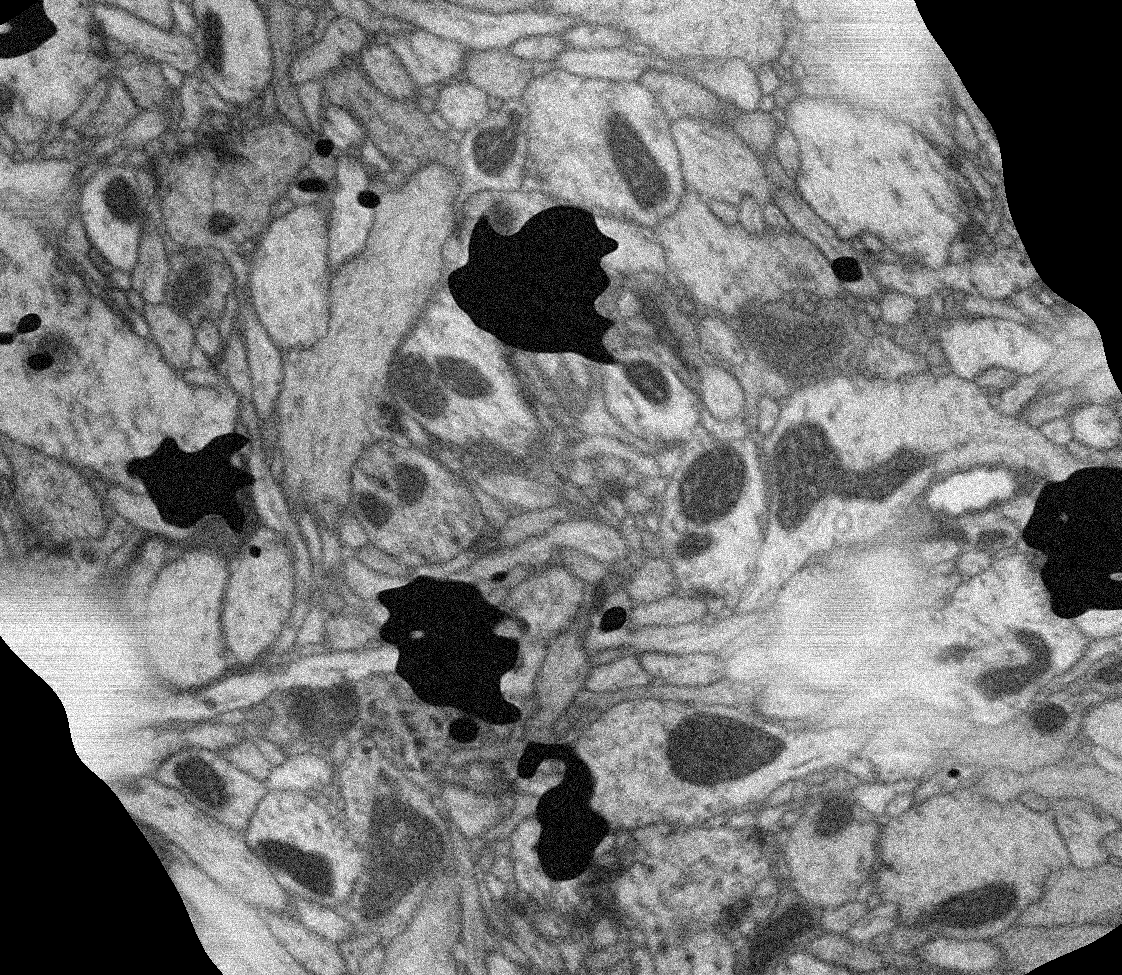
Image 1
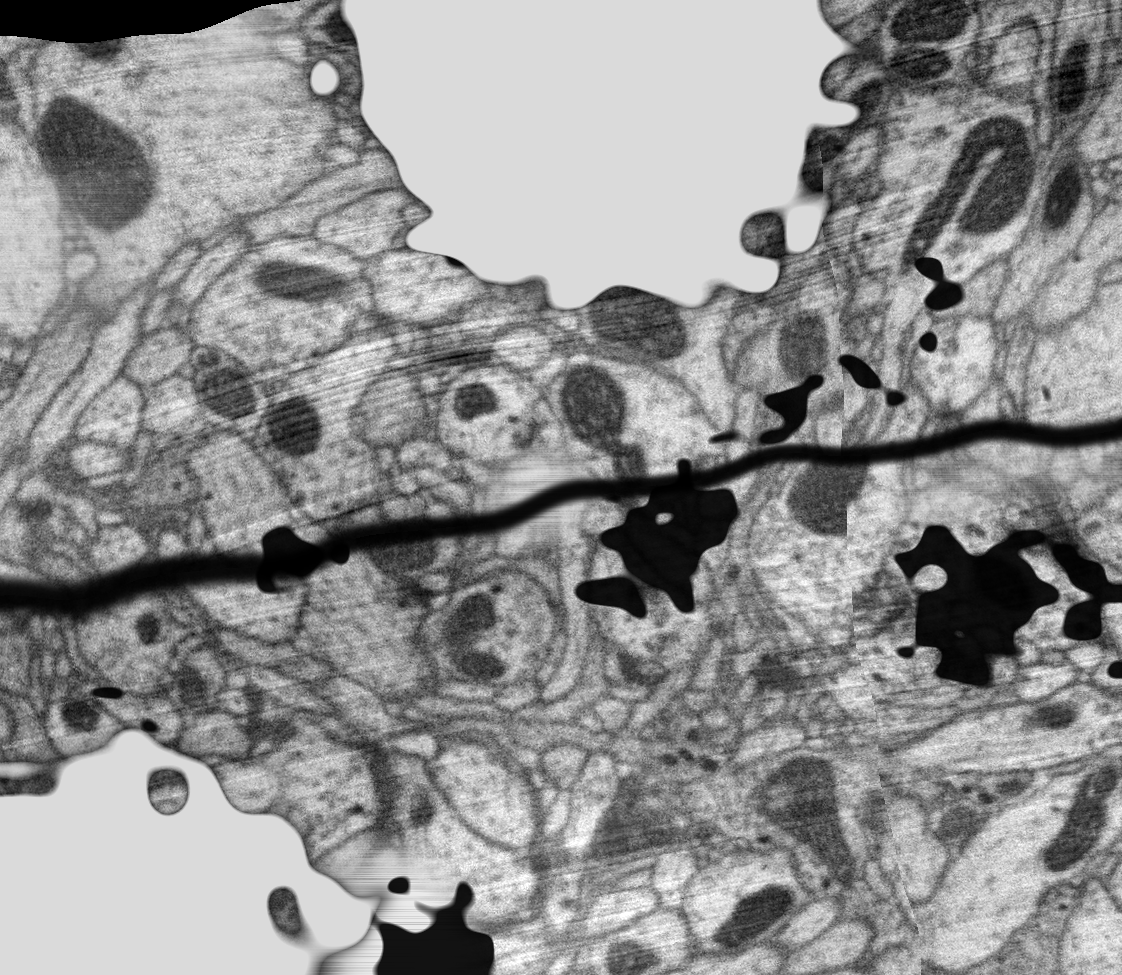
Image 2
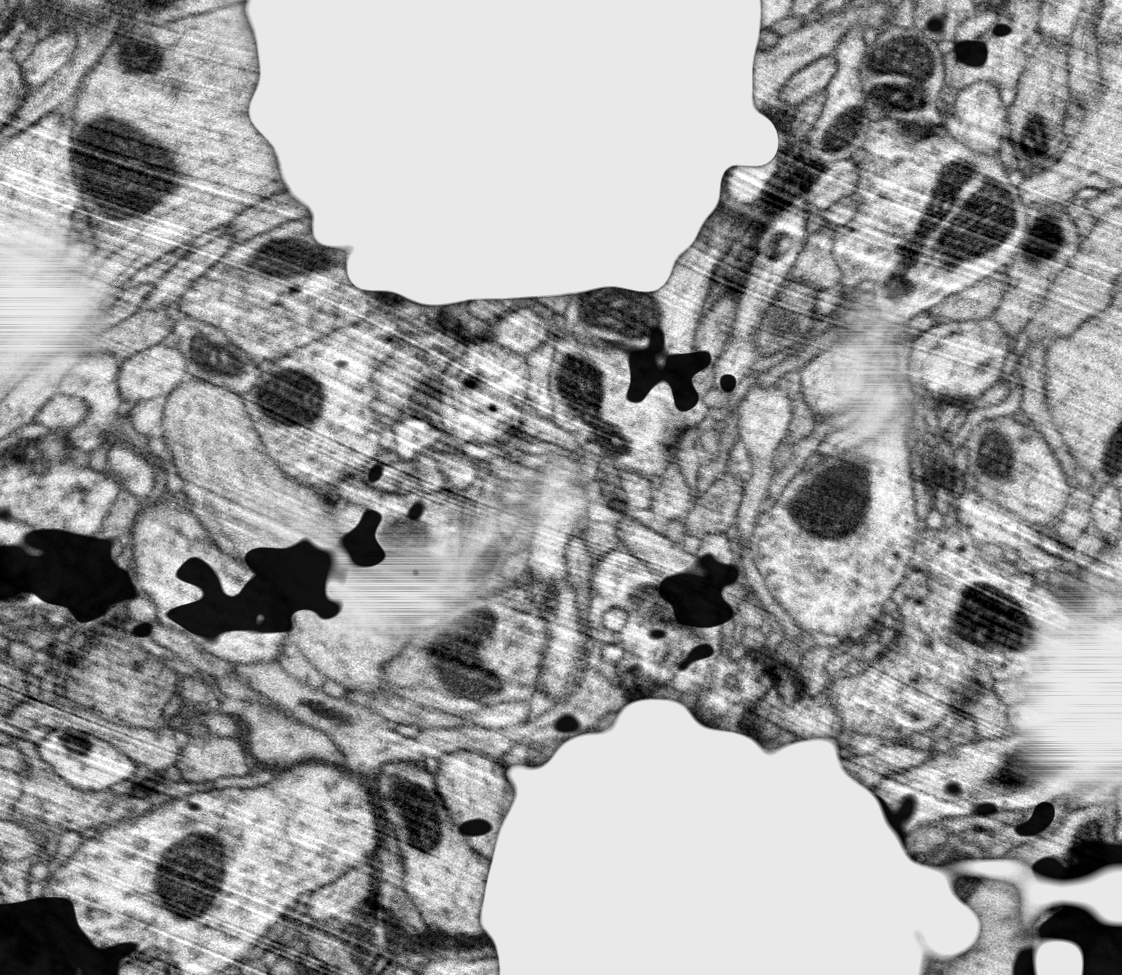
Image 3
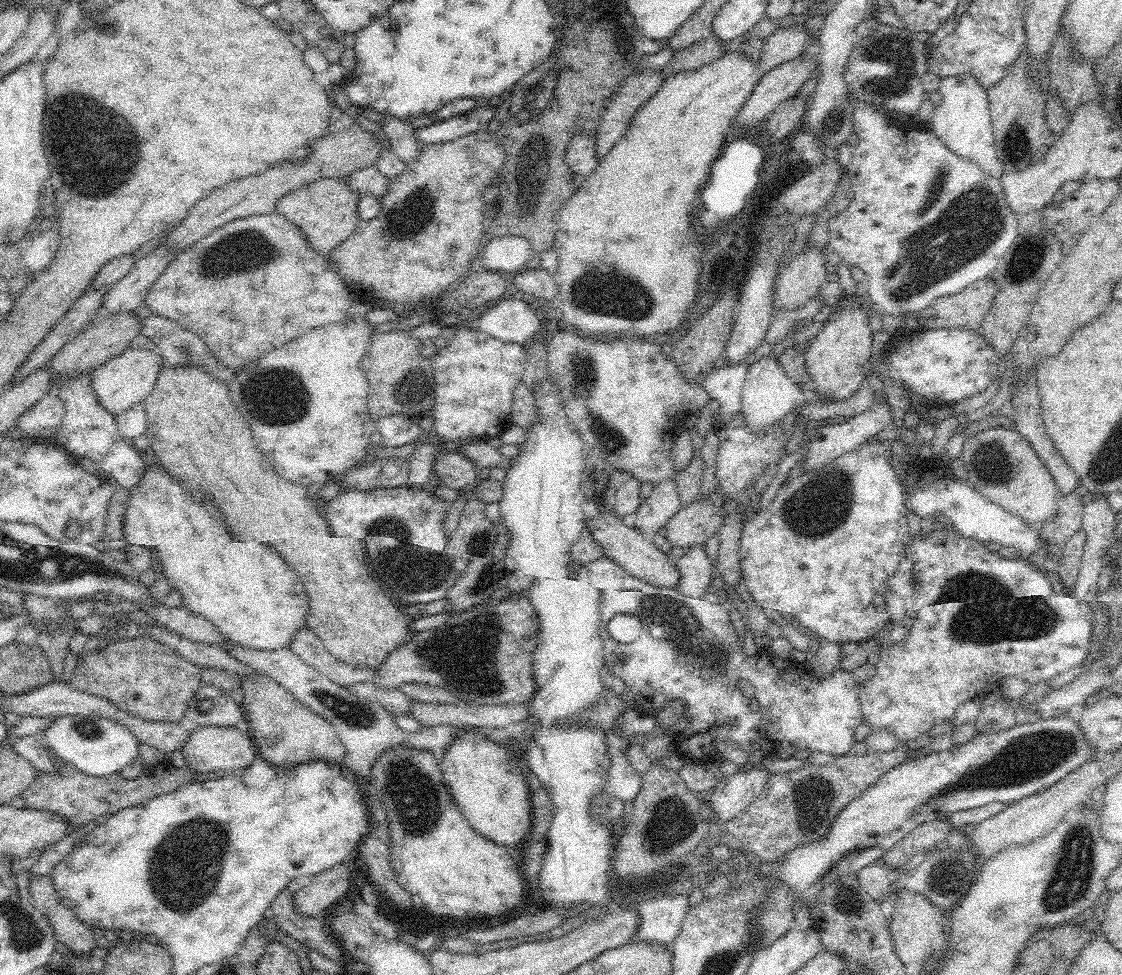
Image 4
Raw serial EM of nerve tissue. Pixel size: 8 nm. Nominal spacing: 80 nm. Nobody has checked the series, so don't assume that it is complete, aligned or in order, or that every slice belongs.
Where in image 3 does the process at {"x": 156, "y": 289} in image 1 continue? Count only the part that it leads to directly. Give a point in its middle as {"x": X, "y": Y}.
{"x": 155, "y": 749}

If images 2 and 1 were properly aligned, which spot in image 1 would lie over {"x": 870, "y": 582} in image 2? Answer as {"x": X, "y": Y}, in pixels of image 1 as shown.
{"x": 618, "y": 829}

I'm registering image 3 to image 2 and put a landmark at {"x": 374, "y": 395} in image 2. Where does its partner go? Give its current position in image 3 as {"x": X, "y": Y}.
{"x": 379, "y": 372}

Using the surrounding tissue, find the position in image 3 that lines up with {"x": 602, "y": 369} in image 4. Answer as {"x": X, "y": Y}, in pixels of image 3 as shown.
{"x": 602, "y": 385}

